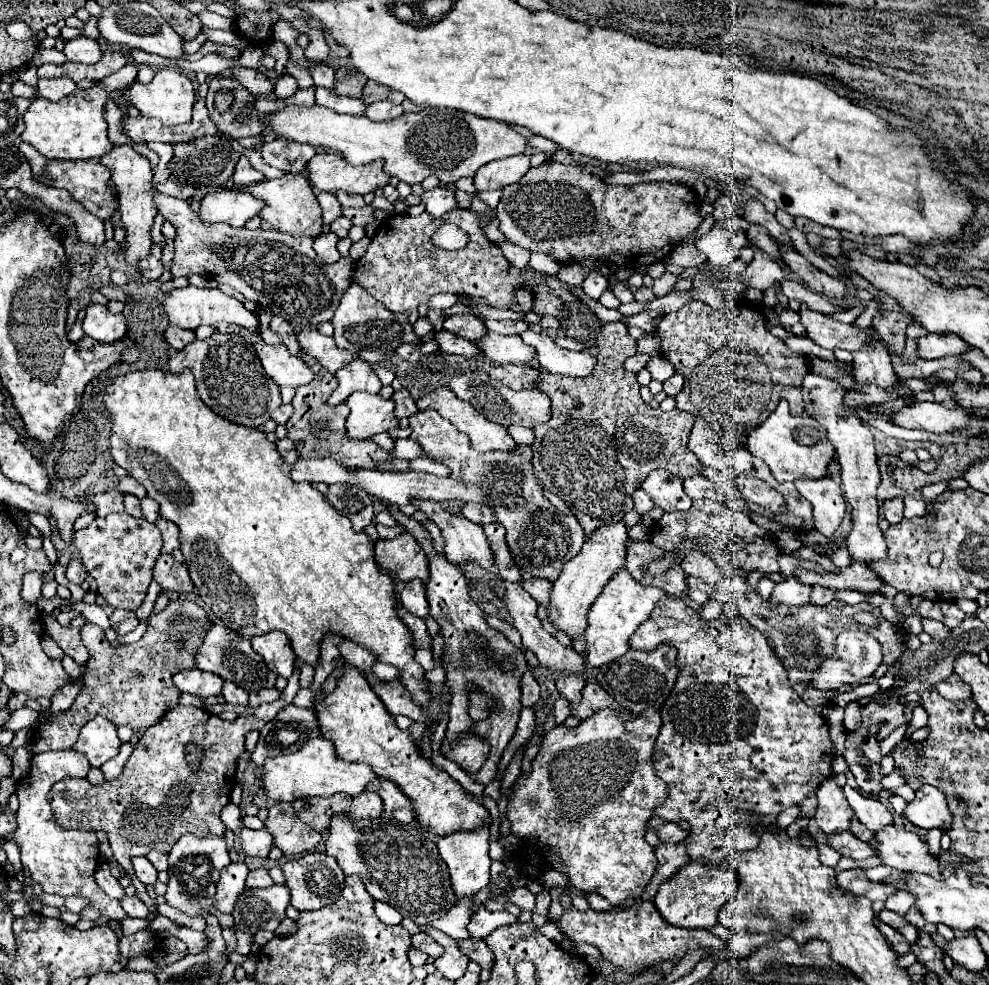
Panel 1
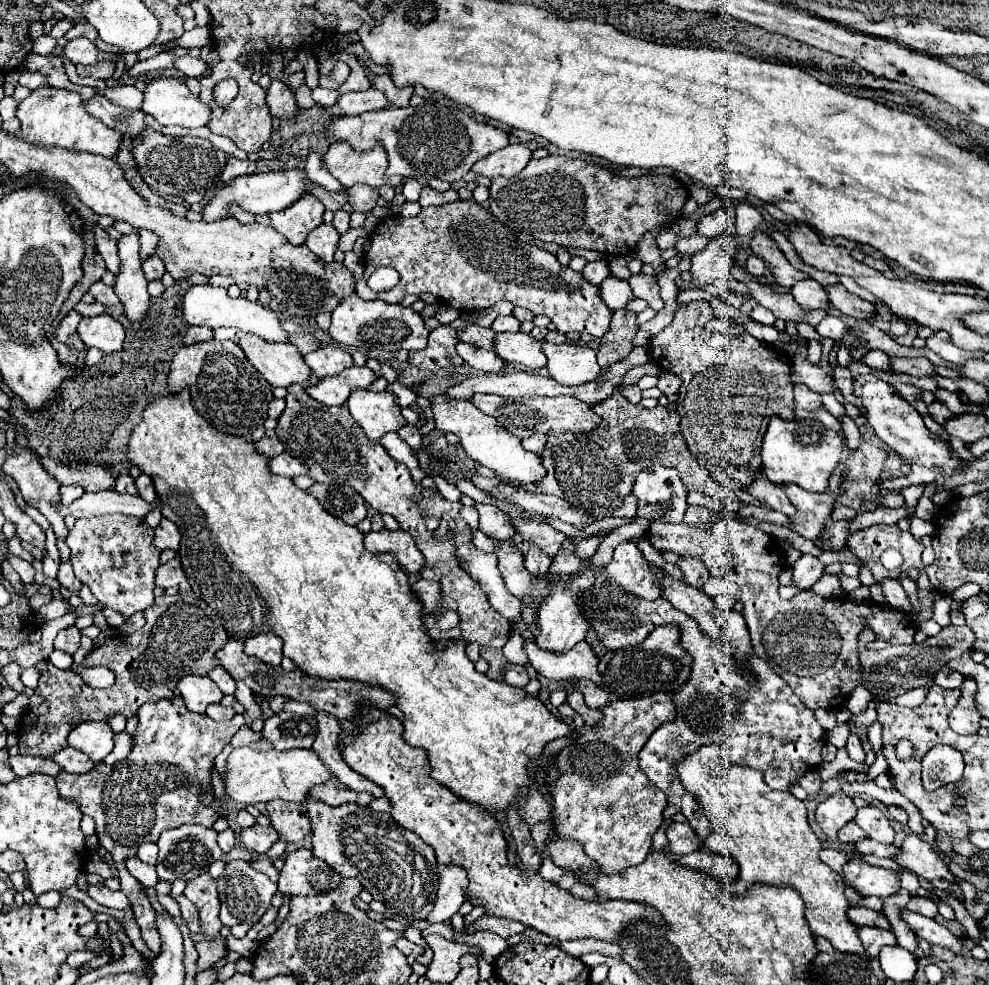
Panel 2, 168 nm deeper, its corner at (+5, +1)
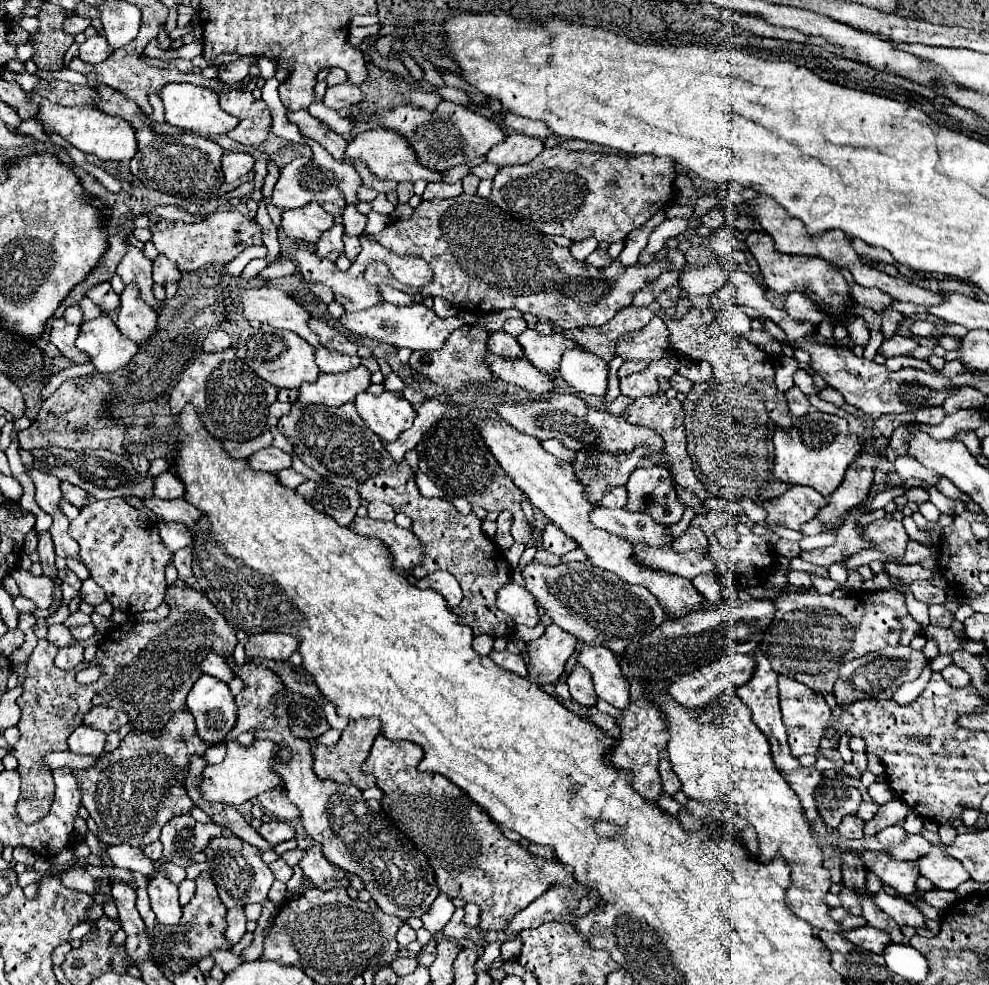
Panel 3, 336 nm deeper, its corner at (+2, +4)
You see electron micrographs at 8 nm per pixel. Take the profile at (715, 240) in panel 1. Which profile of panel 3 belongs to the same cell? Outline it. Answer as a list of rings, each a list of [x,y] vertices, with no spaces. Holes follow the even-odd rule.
[[[706,264],[700,268],[688,270],[688,274],[680,274],[678,286],[690,296],[694,296],[694,294],[712,296],[728,282],[728,276],[730,276],[730,272],[724,270],[722,266]]]

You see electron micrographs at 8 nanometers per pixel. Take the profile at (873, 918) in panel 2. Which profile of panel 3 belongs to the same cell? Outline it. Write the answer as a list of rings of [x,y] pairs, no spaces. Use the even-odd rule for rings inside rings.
[[[832,908],[830,910],[830,916],[842,924],[844,930],[850,930],[850,928],[856,928],[856,926],[864,926],[866,920],[862,916],[852,916],[848,910],[844,908]]]

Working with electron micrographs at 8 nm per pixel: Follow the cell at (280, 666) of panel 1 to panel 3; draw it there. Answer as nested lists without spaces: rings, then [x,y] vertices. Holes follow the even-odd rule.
[[[262,632],[250,636],[246,644],[248,658],[270,658],[270,660],[288,660],[292,652],[298,650],[298,638],[278,632]]]

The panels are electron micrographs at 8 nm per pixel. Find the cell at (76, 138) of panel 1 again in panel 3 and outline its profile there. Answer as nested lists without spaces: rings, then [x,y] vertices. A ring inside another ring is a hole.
[[[18,72],[15,76],[16,82],[32,96],[32,100],[36,100],[42,108],[38,112],[38,120],[42,122],[44,128],[58,132],[62,138],[66,138],[72,146],[76,146],[78,150],[86,152],[86,154],[94,154],[100,160],[116,160],[116,162],[124,162],[130,160],[136,154],[136,136],[134,136],[134,128],[118,118],[118,116],[110,116],[106,112],[102,112],[96,106],[62,106],[62,104],[52,104],[46,98],[36,96],[32,90],[38,84],[38,78],[34,74],[28,72]]]

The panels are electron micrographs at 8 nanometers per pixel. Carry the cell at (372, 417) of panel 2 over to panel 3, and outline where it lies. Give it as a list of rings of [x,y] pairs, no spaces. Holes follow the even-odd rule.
[[[362,392],[354,402],[358,416],[382,442],[394,442],[416,418],[416,410],[400,392],[382,392],[378,396]]]

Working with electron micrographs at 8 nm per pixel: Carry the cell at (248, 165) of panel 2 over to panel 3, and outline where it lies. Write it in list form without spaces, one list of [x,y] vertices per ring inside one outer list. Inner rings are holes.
[[[230,152],[222,156],[222,172],[226,182],[234,182],[254,168],[254,158],[246,152]]]

